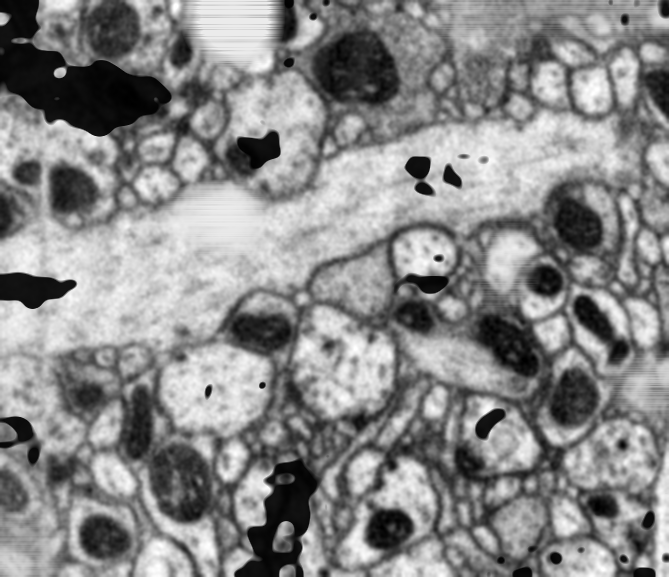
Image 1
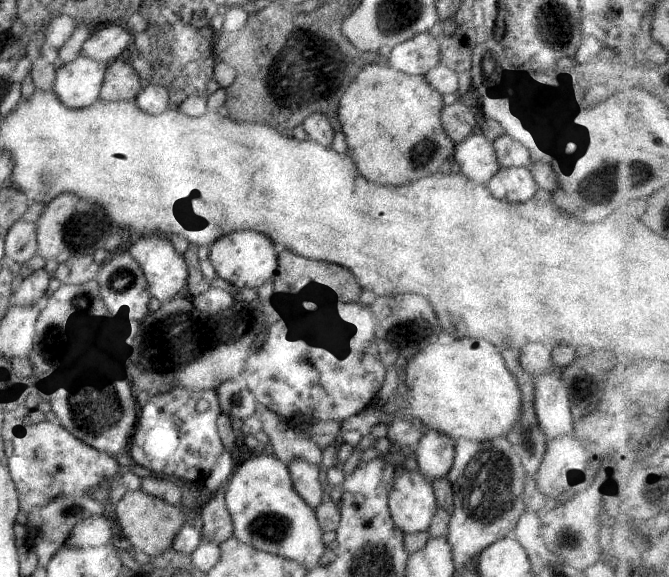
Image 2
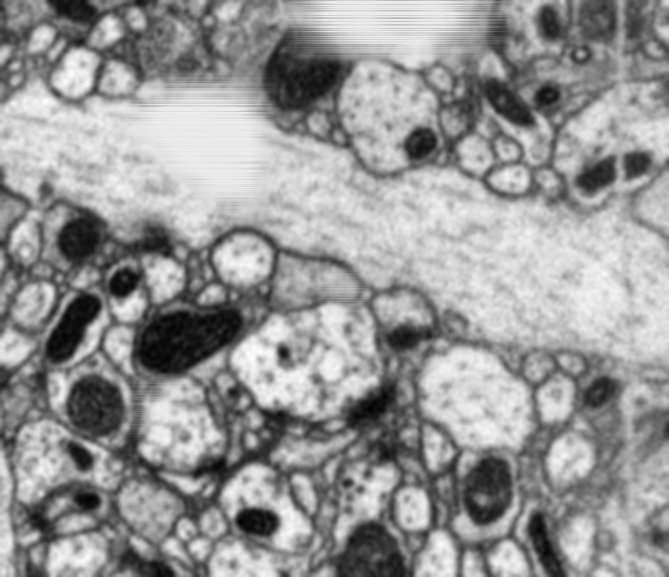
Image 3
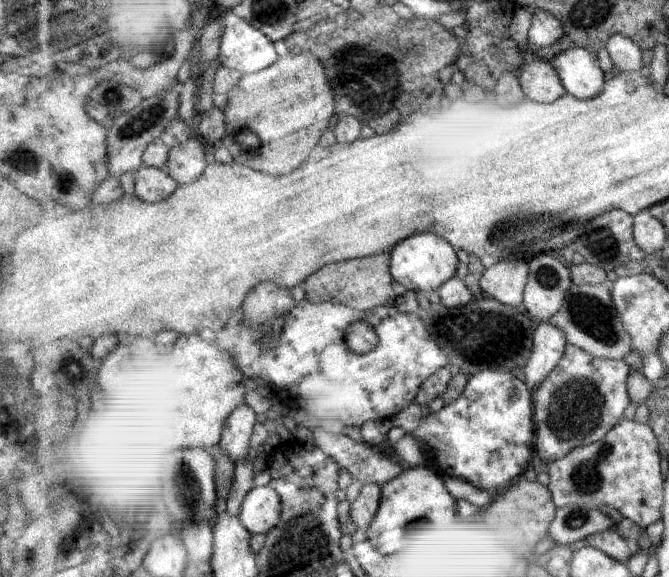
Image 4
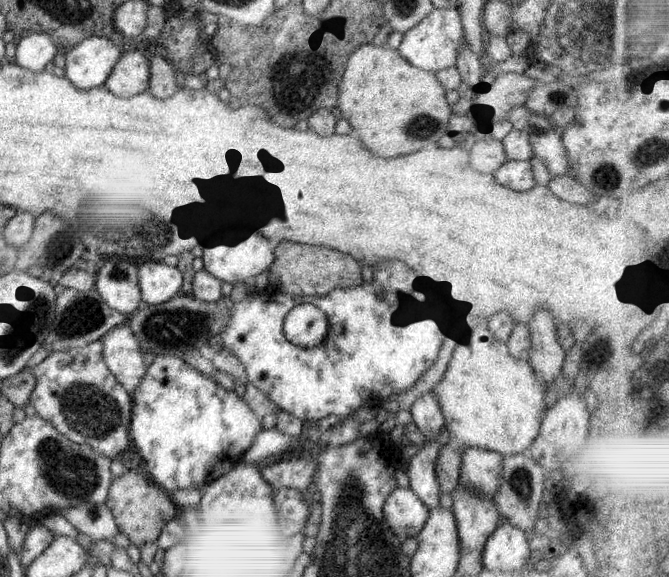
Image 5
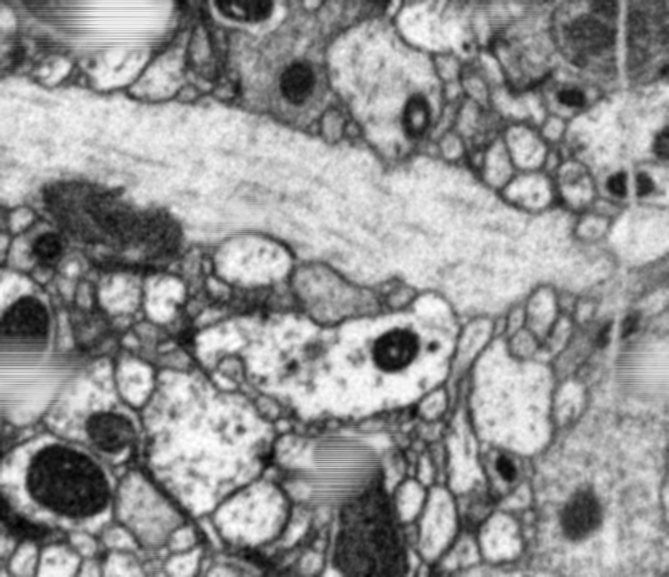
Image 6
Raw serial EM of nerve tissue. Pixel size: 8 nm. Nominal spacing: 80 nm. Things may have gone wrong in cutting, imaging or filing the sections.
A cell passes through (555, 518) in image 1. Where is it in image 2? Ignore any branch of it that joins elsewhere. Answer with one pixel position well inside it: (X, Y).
(92, 531)

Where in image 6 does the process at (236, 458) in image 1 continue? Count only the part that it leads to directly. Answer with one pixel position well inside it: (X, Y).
(432, 406)

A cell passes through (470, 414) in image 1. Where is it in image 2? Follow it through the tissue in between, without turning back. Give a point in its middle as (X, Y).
(171, 437)

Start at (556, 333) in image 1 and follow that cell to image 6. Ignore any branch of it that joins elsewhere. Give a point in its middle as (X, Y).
(134, 378)

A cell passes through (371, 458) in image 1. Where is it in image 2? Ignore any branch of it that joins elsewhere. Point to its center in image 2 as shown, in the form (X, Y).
(305, 476)

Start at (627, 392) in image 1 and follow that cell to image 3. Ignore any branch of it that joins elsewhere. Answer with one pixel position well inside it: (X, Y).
(17, 398)

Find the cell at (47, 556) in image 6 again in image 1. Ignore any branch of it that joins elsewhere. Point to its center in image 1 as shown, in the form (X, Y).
(585, 566)

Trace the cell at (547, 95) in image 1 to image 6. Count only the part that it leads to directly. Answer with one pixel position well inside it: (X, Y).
(167, 73)

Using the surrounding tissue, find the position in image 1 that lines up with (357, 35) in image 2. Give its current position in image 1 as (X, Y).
(311, 35)

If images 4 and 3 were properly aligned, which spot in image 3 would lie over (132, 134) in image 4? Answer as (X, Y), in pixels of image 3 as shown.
(532, 131)

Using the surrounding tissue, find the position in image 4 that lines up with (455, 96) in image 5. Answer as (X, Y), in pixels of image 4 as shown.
(216, 101)

